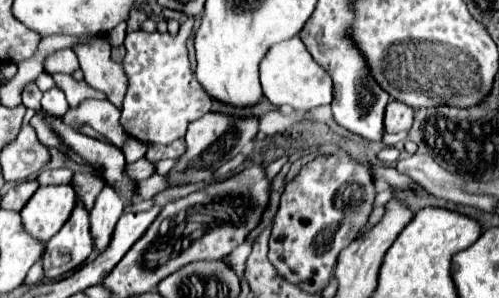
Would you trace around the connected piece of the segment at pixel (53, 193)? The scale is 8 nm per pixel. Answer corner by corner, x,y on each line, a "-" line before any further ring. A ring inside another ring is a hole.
71,185
39,187
21,209
23,229
35,241
49,241
69,219
75,207
75,191

